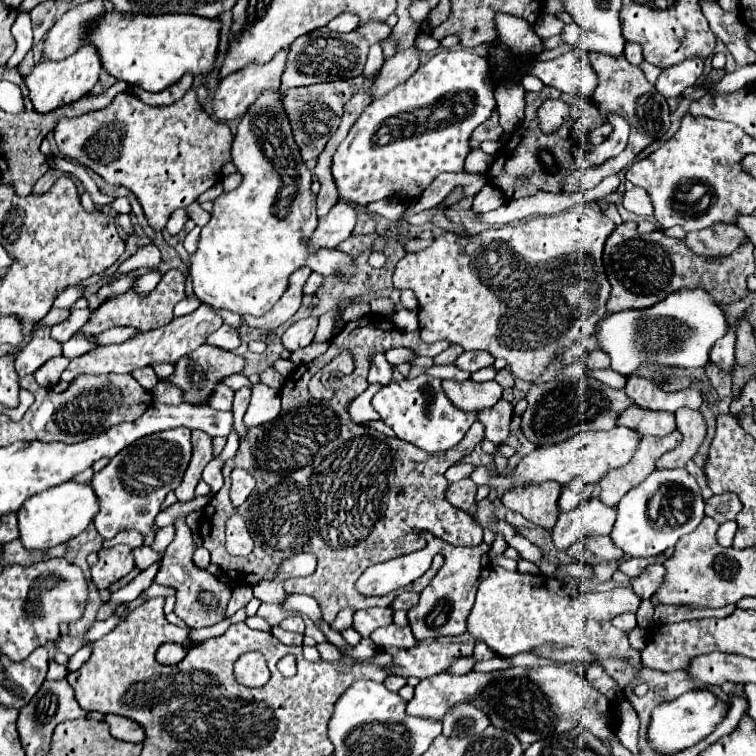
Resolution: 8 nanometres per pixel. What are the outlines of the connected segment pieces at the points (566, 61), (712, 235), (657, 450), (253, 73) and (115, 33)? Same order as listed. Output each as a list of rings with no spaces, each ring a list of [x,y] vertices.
[[[579,49],[569,51],[553,61],[535,61],[527,73],[539,77],[545,85],[579,97],[587,97],[599,85],[597,73],[589,63],[587,53],[581,53]]]
[[[715,223],[707,229],[687,233],[685,243],[701,255],[727,255],[741,245],[741,239],[745,239],[745,233],[737,225]]]
[[[673,431],[665,437],[651,437],[651,435],[643,437],[641,447],[637,449],[637,455],[625,467],[619,467],[617,471],[601,479],[599,499],[607,505],[617,505],[629,489],[637,487],[641,481],[647,479],[647,475],[655,469],[657,459],[665,451],[671,451],[673,447],[677,447],[679,443],[681,443],[679,431]]]
[[[287,47],[281,49],[271,61],[259,65],[259,63],[249,63],[247,67],[227,75],[225,79],[221,79],[219,87],[217,87],[217,93],[215,93],[215,99],[213,99],[213,109],[215,109],[215,115],[219,119],[237,119],[241,115],[245,115],[245,111],[249,109],[249,105],[267,89],[279,89],[281,87],[281,73],[285,71],[285,63],[287,63]]]
[[[117,11],[105,12],[101,19],[95,23],[89,43],[93,43],[101,55],[103,67],[119,81],[125,81],[129,85],[141,87],[145,91],[157,93],[173,83],[177,83],[185,73],[191,75],[209,75],[213,71],[213,65],[217,61],[217,49],[219,49],[219,31],[221,21],[219,19],[207,19],[201,15],[117,15]]]

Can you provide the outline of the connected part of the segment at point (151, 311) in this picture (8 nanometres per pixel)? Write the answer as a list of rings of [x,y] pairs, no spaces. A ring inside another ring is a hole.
[[[161,279],[159,285],[147,297],[143,297],[143,299],[139,295],[135,295],[133,291],[127,291],[125,295],[121,295],[117,299],[111,299],[111,301],[105,301],[101,307],[97,307],[91,313],[91,319],[83,325],[83,331],[87,335],[99,335],[99,333],[103,333],[107,329],[113,329],[113,327],[119,327],[119,325],[137,327],[141,331],[165,327],[173,319],[173,307],[181,299],[185,299],[185,291],[183,289],[185,289],[185,285],[179,279]]]

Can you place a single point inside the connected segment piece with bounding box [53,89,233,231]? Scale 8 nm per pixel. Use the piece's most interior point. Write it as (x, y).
(167, 156)

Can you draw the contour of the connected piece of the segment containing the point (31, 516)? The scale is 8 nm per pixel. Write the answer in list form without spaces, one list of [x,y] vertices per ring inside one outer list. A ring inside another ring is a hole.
[[[65,481],[57,487],[49,487],[33,497],[29,497],[21,509],[17,511],[19,519],[19,539],[27,549],[49,549],[59,543],[65,543],[73,537],[77,537],[81,531],[87,529],[87,525],[93,521],[93,517],[99,511],[99,499],[89,483],[77,483],[77,481]]]

